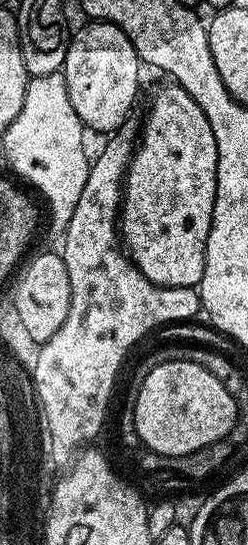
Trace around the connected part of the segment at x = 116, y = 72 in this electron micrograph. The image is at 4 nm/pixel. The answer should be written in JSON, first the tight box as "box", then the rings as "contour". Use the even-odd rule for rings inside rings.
{"box":[63,22,143,134],"contour":[[[89,22],[86,28],[72,33],[65,50],[63,75],[71,106],[90,133],[112,134],[130,119],[129,111],[137,100],[143,65],[129,44],[127,34],[114,24]]]}

